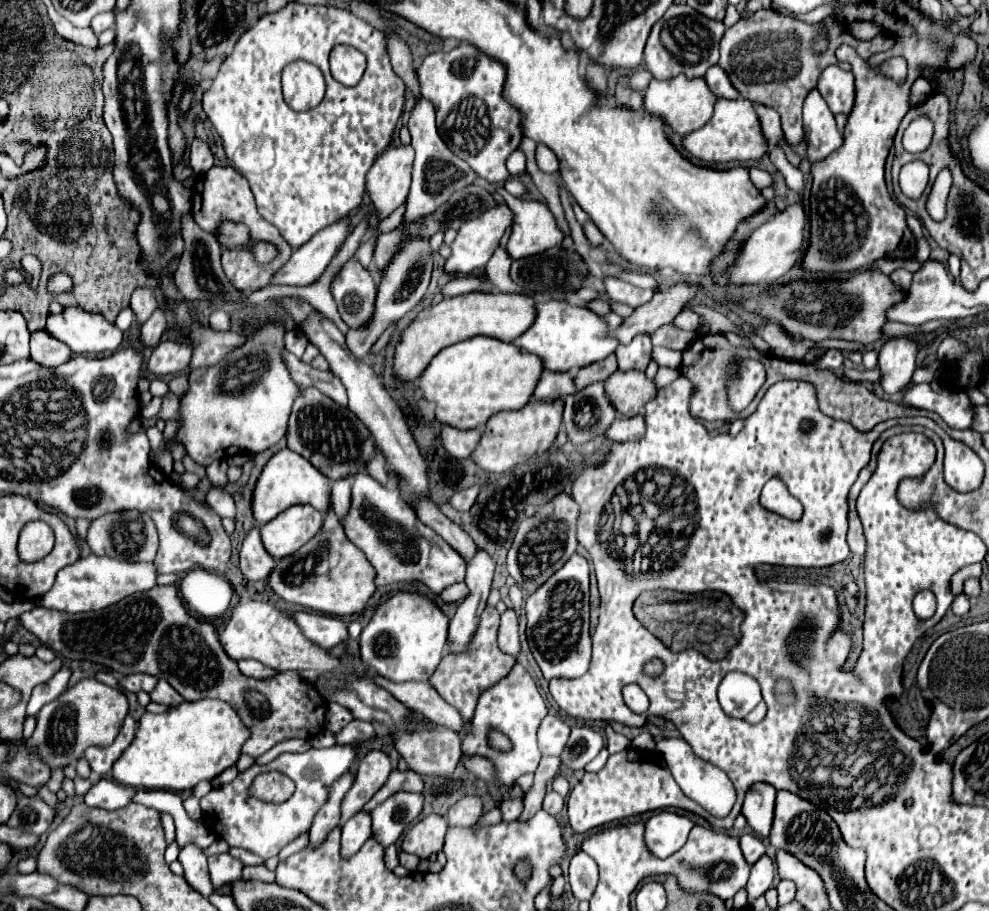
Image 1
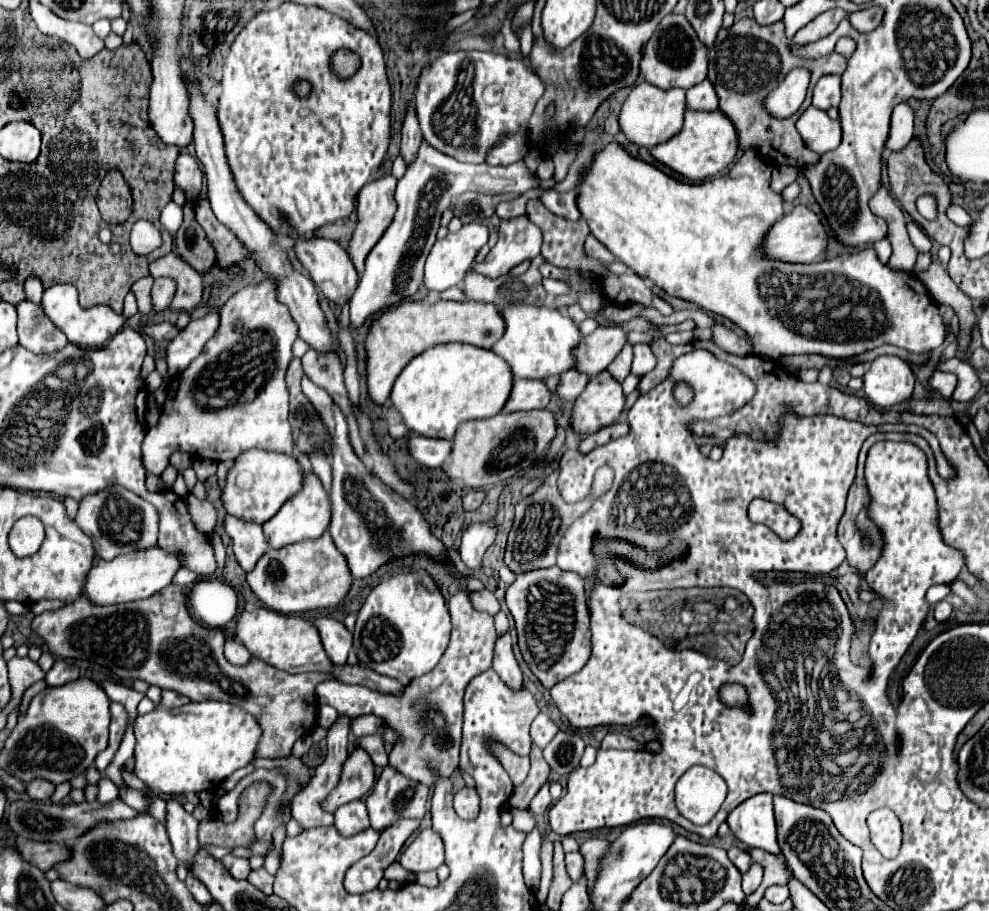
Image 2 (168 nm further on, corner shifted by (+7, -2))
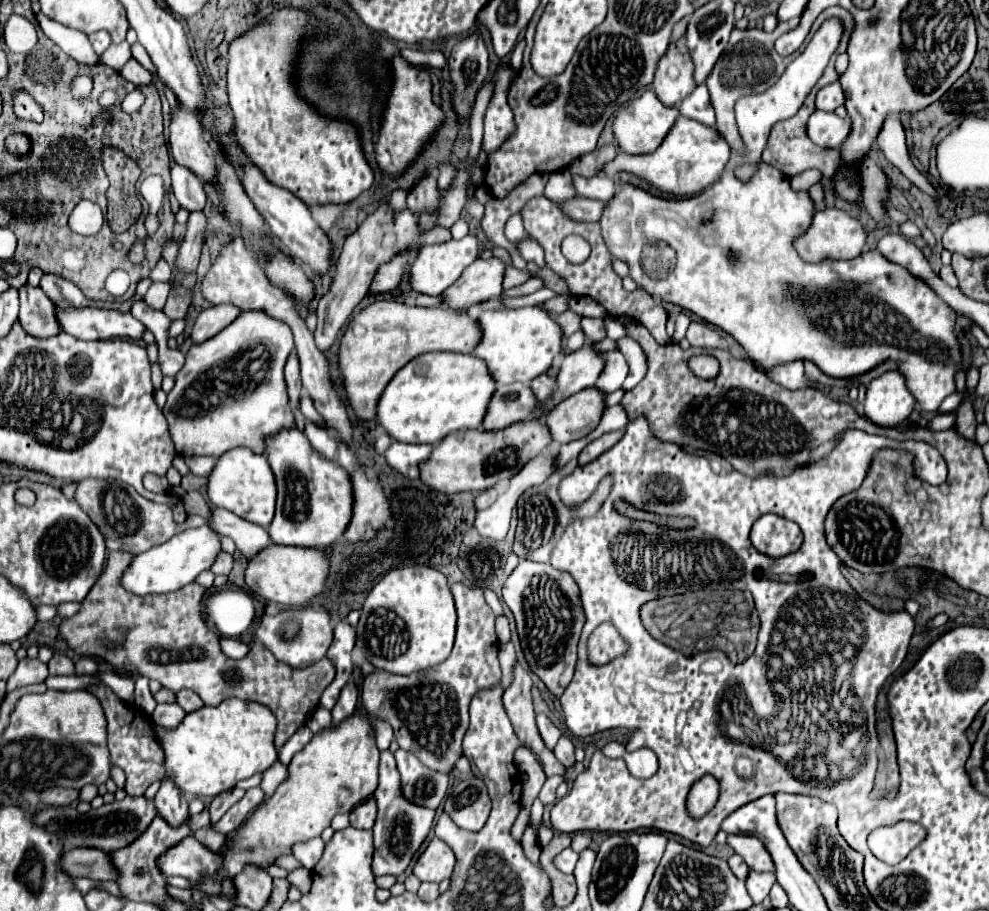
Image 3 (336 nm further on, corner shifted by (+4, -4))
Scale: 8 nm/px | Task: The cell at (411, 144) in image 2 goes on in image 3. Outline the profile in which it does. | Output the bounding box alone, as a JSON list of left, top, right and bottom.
[408,174,438,216]

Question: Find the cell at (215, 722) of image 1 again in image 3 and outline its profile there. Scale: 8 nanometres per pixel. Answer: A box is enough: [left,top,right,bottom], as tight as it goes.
[154,698,278,798]

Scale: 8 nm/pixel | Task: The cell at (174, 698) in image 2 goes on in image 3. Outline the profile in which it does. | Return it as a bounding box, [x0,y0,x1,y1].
[176,690,204,712]

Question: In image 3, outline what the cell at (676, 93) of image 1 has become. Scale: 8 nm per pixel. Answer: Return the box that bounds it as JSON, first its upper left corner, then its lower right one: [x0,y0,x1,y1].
[612,90,680,154]

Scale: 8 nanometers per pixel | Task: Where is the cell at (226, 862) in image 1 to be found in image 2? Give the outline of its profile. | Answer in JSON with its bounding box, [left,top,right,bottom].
[227,858,251,878]

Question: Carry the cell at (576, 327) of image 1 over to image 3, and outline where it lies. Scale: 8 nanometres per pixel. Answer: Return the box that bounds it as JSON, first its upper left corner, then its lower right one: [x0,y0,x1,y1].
[472,306,562,384]

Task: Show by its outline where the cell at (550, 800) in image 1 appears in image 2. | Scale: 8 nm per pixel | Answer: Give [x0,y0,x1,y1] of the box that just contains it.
[529,784,551,816]

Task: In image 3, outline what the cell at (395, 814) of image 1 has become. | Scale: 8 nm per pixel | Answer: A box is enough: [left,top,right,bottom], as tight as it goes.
[394,750,450,810]

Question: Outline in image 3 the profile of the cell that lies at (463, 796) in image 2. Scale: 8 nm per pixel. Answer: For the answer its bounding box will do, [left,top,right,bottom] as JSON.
[444,776,492,830]

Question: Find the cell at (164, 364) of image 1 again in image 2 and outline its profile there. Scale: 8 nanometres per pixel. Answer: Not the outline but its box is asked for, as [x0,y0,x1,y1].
[165,314,219,376]

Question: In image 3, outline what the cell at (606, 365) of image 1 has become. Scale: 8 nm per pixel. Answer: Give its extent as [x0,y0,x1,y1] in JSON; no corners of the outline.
[530,374,556,400]

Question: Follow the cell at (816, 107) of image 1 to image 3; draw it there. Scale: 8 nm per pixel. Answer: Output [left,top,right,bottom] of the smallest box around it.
[808,110,850,148]

